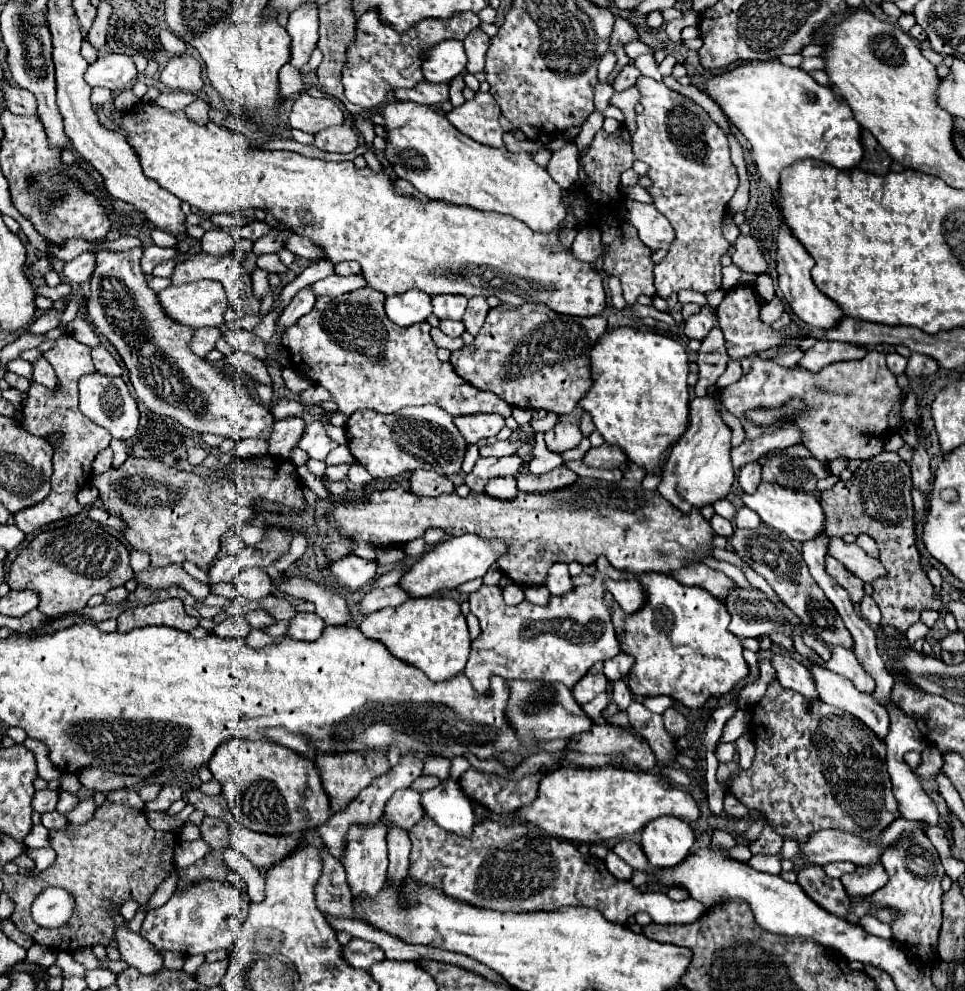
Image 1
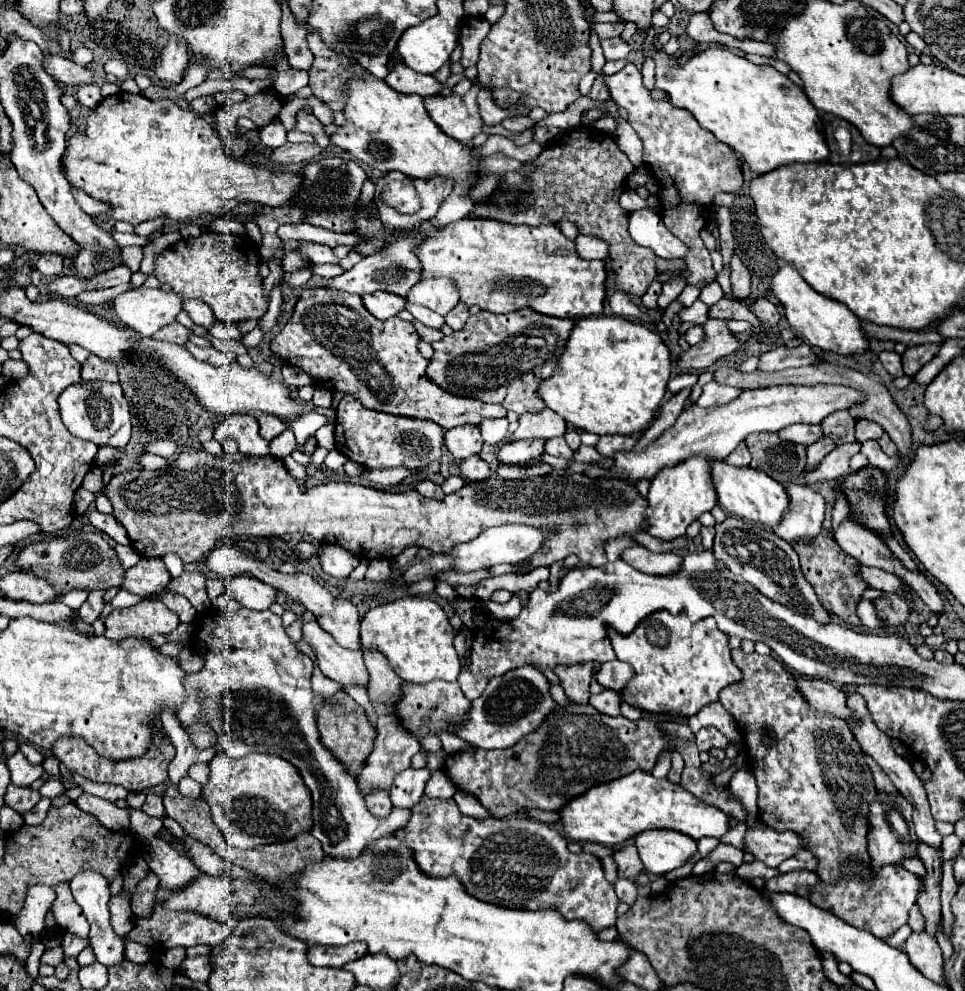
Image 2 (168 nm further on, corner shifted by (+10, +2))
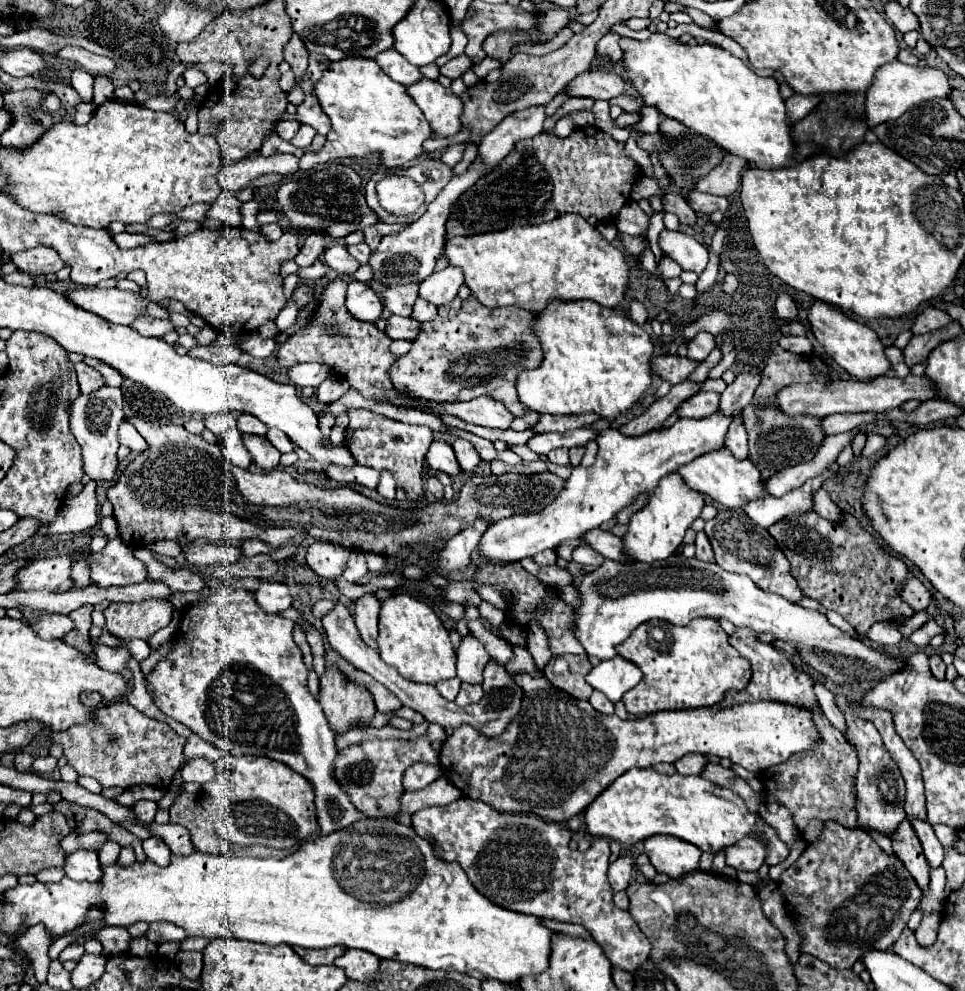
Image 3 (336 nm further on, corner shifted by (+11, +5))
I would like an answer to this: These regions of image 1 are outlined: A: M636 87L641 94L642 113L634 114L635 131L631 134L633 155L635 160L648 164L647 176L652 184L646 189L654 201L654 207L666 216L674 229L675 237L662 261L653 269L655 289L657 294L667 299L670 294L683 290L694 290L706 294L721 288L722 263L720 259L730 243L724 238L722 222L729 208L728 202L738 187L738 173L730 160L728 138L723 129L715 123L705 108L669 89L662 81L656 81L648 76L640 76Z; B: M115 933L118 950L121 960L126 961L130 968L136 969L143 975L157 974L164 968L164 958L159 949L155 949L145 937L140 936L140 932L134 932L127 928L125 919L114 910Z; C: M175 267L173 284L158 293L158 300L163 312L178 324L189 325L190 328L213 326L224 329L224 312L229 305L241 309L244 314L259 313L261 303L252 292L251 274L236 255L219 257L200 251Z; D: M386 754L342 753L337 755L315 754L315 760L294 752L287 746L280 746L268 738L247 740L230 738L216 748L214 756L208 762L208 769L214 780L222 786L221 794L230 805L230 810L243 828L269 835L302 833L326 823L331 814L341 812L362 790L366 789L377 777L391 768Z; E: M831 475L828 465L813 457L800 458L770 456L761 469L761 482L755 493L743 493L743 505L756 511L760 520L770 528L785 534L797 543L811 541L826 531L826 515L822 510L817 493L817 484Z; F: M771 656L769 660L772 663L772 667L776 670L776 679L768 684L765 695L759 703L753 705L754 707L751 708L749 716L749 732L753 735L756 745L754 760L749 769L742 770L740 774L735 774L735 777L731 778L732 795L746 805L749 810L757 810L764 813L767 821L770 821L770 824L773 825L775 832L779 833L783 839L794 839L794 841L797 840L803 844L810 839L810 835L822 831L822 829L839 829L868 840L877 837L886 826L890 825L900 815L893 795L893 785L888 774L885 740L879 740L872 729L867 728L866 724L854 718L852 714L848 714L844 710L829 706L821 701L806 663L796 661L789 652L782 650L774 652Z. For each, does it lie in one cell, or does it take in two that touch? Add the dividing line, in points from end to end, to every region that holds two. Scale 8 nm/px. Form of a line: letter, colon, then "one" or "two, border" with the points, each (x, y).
A: one
B: one
C: two, border (173, 284), (179, 285), (201, 278), (217, 280), (222, 285), (230, 304)
D: two, border (315, 760), (316, 770), (321, 780), (321, 785), (326, 792), (329, 809), (332, 812)
E: two, border (761, 482), (769, 481), (799, 492), (815, 494)
F: two, border (776, 678), (784, 687), (792, 688), (805, 699), (812, 701), (818, 698)

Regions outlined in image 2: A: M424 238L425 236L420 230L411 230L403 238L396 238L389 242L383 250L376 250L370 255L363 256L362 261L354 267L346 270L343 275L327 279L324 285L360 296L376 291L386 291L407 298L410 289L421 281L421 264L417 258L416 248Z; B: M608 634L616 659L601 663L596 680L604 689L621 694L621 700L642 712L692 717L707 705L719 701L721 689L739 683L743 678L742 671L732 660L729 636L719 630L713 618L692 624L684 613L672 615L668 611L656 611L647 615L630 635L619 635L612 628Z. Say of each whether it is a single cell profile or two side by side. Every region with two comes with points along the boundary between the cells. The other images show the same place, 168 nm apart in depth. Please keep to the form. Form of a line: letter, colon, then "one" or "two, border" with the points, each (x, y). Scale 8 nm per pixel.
A: one
B: two, border (616, 659), (625, 661), (634, 670), (633, 677), (623, 687), (621, 693)

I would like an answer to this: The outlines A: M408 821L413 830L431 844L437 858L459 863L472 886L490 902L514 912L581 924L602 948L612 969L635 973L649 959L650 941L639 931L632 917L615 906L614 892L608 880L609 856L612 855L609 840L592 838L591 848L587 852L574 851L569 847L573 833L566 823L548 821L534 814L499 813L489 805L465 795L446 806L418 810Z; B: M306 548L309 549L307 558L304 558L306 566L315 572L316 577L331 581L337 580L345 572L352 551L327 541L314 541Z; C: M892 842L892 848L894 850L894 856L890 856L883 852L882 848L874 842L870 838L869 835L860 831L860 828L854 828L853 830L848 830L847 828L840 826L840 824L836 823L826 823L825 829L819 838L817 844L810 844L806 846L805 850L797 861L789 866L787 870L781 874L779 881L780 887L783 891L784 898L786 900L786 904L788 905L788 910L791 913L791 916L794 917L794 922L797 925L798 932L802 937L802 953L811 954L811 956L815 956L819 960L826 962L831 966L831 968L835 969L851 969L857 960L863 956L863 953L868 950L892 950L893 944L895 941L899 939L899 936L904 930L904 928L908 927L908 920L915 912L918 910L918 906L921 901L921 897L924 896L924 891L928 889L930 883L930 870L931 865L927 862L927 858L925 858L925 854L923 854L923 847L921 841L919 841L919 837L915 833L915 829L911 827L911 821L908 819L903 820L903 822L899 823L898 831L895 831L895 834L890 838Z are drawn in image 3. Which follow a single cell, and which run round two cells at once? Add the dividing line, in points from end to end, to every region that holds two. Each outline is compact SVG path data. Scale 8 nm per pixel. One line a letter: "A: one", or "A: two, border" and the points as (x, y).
A: one
B: one
C: two, border (896, 854), (896, 857), (911, 878), (923, 891)

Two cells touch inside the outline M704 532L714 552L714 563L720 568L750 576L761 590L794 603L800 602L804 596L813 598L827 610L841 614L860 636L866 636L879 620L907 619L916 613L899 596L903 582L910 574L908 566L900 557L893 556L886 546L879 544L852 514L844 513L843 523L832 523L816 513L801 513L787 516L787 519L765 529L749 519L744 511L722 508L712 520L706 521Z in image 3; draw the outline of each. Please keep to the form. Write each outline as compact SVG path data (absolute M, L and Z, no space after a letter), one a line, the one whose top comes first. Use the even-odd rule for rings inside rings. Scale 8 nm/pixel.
M726 508L718 510L712 520L706 521L704 532L708 536L714 552L714 563L723 570L750 576L755 586L765 592L783 596L794 603L800 602L805 596L802 587L791 573L791 563L779 548L775 537L768 529L755 524L744 511L731 511Z
M801 513L773 524L768 532L775 537L777 545L791 563L791 573L802 587L805 597L813 598L827 610L841 614L860 636L866 636L871 626L879 620L907 619L916 613L899 596L903 582L910 574L908 566L900 557L893 556L886 546L879 544L865 530L858 517L844 513L843 523L832 523L816 513Z

